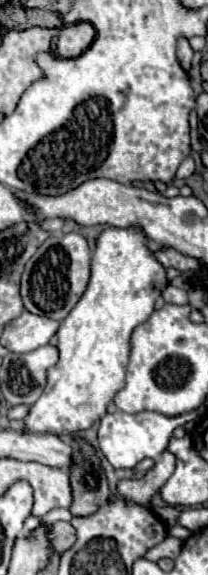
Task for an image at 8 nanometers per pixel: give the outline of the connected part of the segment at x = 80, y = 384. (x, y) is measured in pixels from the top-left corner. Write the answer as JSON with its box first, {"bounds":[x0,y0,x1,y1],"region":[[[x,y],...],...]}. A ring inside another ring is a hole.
{"bounds":[24,226,166,434],"region":[[[110,226],[96,238],[88,288],[60,324],[60,360],[48,370],[48,384],[40,400],[30,406],[24,432],[76,434],[106,414],[106,406],[124,386],[130,334],[152,316],[156,298],[166,286],[166,268],[148,250],[148,238],[140,226]]]}

